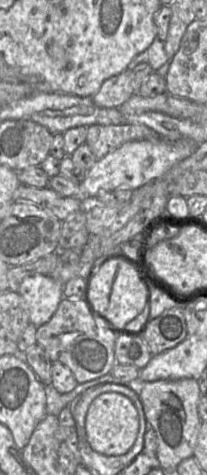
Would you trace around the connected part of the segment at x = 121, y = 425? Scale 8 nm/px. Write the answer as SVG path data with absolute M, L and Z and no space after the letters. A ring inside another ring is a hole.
M117 392L103 393L90 404L86 416L86 440L97 453L106 456L124 455L135 444L138 433L138 411L125 395Z

